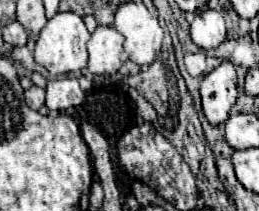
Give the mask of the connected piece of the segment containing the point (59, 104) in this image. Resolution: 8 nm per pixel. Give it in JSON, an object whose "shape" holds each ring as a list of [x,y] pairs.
{"shape":[[[58,77],[46,85],[46,107],[50,113],[60,113],[70,107],[78,107],[86,100],[86,94],[76,77]]]}

